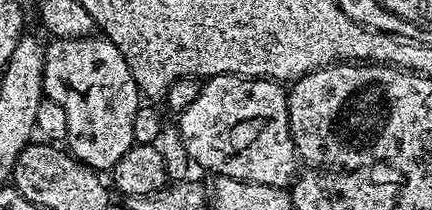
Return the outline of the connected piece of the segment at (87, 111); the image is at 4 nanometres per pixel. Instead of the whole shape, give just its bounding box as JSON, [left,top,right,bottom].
[44,35,142,171]

